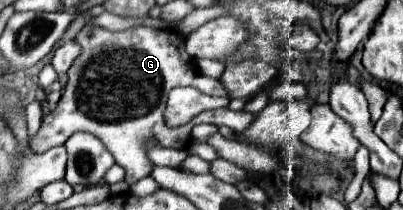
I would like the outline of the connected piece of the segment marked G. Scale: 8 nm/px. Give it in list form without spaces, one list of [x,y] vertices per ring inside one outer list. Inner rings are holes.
[[[85,26],[75,36],[75,42],[81,46],[81,54],[67,72],[69,82],[59,104],[43,118],[45,122],[41,122],[39,132],[31,140],[33,154],[43,154],[53,146],[61,146],[75,132],[91,132],[107,146],[115,162],[125,168],[125,182],[131,186],[143,176],[149,176],[153,170],[153,162],[147,158],[149,144],[159,144],[163,148],[185,148],[195,124],[207,122],[215,126],[229,126],[239,134],[255,120],[255,114],[245,110],[233,112],[229,108],[217,108],[201,112],[185,126],[165,126],[163,110],[171,88],[195,86],[211,96],[227,94],[219,80],[197,74],[191,56],[185,52],[185,38],[181,34],[151,26],[135,26],[123,32]]]

